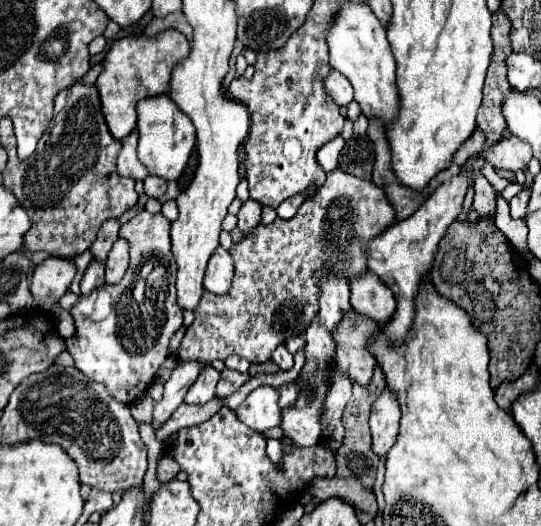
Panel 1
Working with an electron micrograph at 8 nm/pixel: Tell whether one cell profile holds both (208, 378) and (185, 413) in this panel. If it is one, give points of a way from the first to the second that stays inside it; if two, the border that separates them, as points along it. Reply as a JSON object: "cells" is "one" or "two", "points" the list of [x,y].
{"cells":"two","points":[[184,403],[202,405],[211,402],[214,398],[217,397]]}

